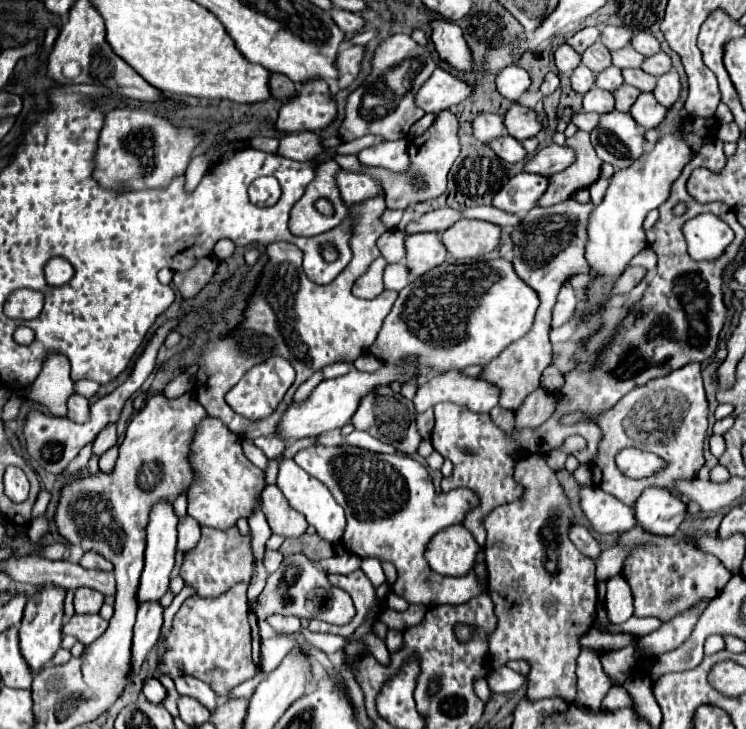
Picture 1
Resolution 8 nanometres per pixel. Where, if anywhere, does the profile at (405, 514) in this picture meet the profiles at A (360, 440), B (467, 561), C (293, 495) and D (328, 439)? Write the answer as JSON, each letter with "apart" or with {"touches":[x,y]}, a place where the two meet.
{"A":{"touches":[369,449]},"B":{"touches":[428,564]},"C":{"touches":[310,475]},"D":{"touches":[329,446]}}

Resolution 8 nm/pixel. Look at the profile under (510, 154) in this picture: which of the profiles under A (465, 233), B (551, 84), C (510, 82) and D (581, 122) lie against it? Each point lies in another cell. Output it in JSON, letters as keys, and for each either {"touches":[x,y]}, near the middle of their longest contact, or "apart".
{"A":"apart","B":"apart","C":"apart","D":"apart"}

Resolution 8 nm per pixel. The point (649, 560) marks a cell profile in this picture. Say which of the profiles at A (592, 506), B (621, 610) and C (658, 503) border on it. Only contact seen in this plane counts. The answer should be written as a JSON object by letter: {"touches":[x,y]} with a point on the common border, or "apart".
{"A":{"touches":[627,529]},"B":{"touches":[631,592]},"C":{"touches":[653,533]}}

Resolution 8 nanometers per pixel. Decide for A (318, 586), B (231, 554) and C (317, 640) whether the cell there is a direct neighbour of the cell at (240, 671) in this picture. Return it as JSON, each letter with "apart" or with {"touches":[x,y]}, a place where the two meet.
{"A":{"touches":[255,614]},"B":{"touches":[222,594]},"C":"apart"}

